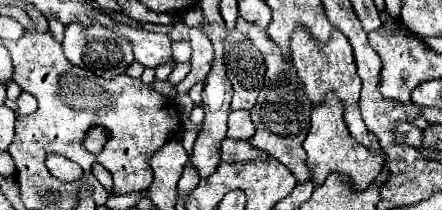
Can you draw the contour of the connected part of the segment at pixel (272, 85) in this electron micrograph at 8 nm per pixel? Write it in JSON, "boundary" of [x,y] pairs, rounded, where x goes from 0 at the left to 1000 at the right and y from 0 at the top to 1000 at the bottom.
{"boundary":[[[541,86],[534,143],[554,162],[586,229],[586,248],[595,257],[595,286],[604,305],[600,410],[586,448],[577,514],[568,524],[568,571],[581,610],[577,648],[568,657],[568,686],[577,705],[604,714],[618,752],[627,752],[636,781],[645,781],[658,810],[658,829],[672,848],[672,867],[699,867],[704,810],[690,781],[695,733],[686,714],[686,667],[699,629],[699,562],[704,562],[708,495],[704,495],[704,476],[695,476],[695,448],[686,438],[686,400],[667,343],[667,314],[654,267],[649,267],[649,286],[640,286],[640,248],[631,248],[631,229],[622,229],[622,210],[613,210],[613,181],[604,171],[604,152],[595,133]]]}

